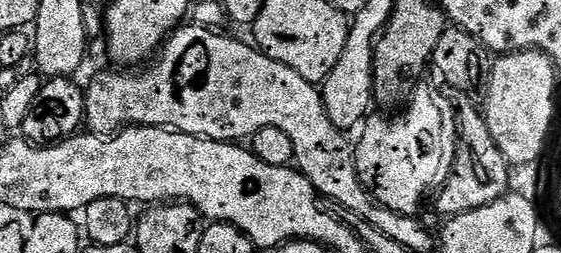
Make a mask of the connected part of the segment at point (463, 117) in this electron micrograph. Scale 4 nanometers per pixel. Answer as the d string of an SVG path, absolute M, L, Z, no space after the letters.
M473 106L460 107L459 110L459 142L463 149L458 153L449 179L440 190L436 191L437 210L442 219L448 220L463 212L471 212L475 208L483 208L495 200L510 193L509 170L511 163L503 156L491 136L485 115Z

